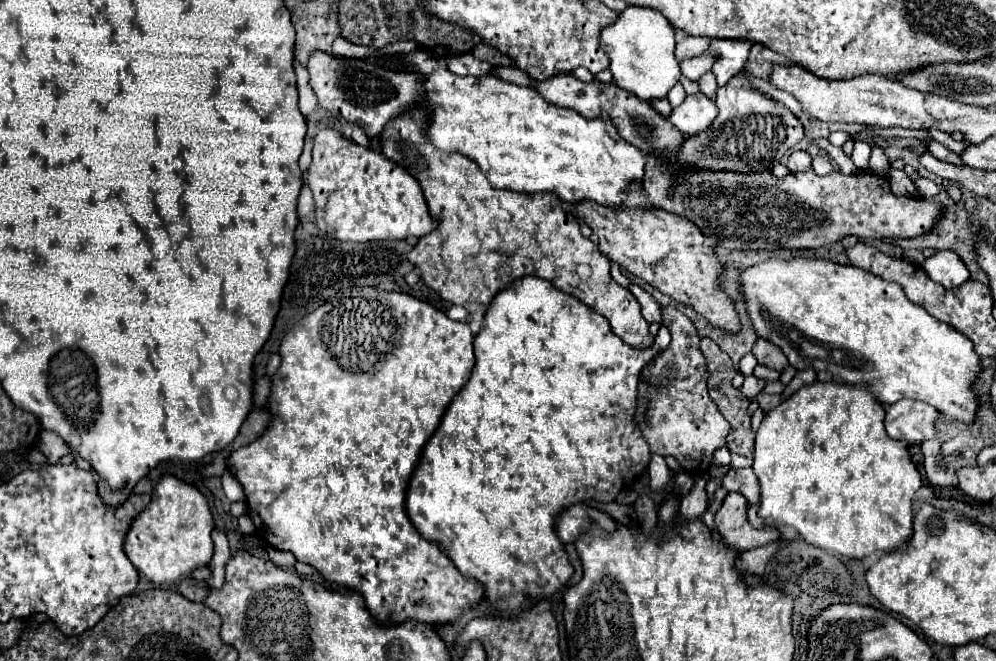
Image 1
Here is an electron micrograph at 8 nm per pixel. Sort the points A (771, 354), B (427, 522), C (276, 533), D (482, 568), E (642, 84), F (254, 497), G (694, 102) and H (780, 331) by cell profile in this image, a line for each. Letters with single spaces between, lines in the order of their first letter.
A
B D
C F
E
G
H

